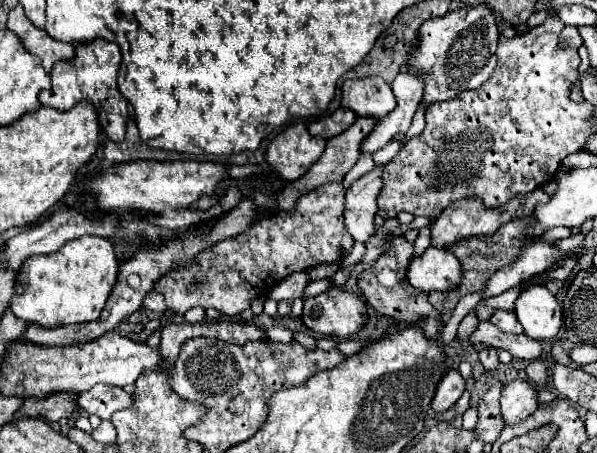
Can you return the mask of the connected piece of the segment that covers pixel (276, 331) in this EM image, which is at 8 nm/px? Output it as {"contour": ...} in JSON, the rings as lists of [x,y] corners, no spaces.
{"contour":[[[273,326],[267,330],[267,338],[273,342],[291,342],[293,340],[293,332],[283,328],[283,326]]]}

